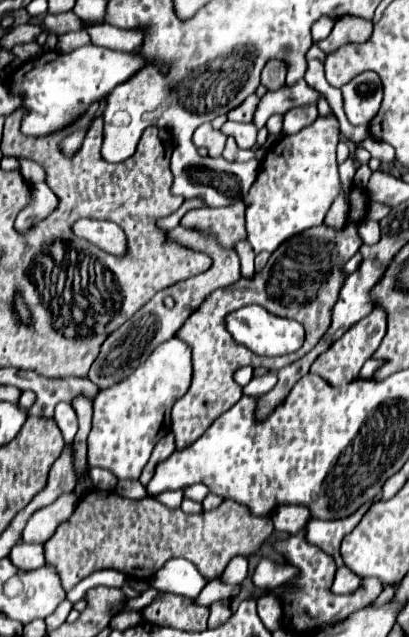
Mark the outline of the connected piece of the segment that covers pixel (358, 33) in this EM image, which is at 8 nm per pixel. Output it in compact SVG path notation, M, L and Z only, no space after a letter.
M343 17L335 23L331 35L327 39L319 41L319 47L325 53L331 53L349 43L365 43L371 37L371 31L373 31L371 21L357 19L357 17Z

